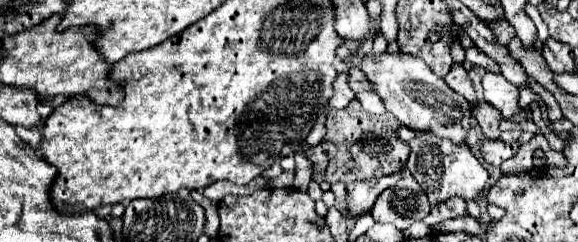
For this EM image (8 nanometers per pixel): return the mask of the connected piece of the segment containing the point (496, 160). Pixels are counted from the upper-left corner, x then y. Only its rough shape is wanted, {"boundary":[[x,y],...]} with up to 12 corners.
{"boundary":[[482,138],[482,158],[500,164],[518,152],[518,144]]}

